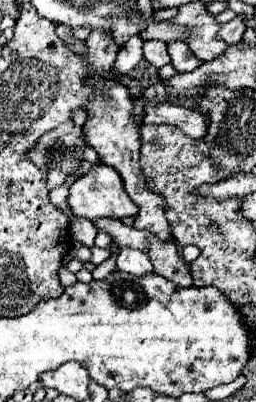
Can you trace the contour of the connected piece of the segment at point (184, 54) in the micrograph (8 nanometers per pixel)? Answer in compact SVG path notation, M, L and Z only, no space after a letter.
M168 43L168 55L172 59L172 67L180 73L194 71L202 65L202 61L188 49L186 43Z

